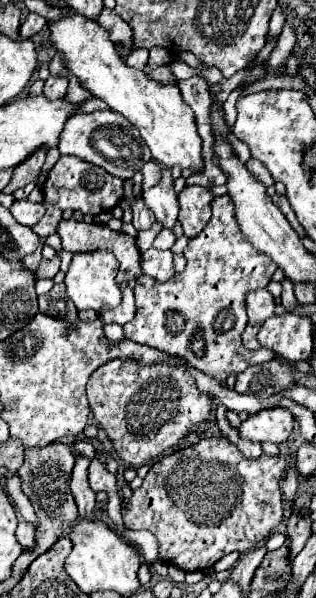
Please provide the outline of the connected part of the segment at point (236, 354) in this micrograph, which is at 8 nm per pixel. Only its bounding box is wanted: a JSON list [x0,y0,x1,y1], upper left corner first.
[123,196,277,382]

